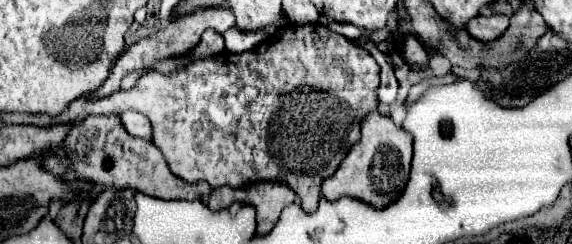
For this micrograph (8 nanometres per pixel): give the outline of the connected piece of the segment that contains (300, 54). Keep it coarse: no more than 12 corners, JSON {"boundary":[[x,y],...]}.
{"boundary":[[288,22],[52,122],[142,112],[182,180],[312,214],[380,66]]}

